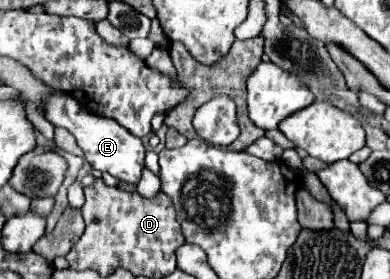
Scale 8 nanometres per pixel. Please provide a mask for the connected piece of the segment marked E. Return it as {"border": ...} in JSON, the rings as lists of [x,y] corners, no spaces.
{"border":[[[52,95],[46,103],[46,113],[48,113],[48,121],[56,127],[66,127],[78,141],[78,145],[82,147],[86,161],[98,169],[98,171],[106,171],[114,177],[118,177],[120,181],[128,181],[128,183],[138,183],[140,181],[140,173],[144,169],[144,145],[138,137],[132,137],[122,125],[116,125],[116,121],[108,119],[108,117],[100,117],[94,113],[88,113],[84,109],[82,103],[78,103],[74,97],[66,97],[66,95]]]}

